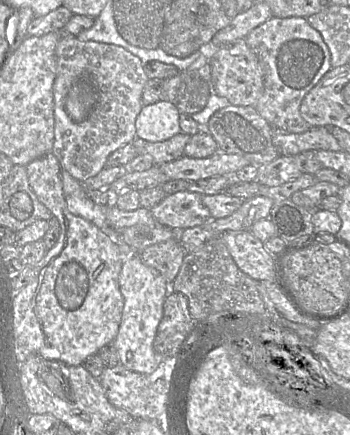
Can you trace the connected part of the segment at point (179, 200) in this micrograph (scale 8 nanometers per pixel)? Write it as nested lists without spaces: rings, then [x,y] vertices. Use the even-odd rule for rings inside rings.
[[[188,190],[177,192],[166,195],[150,211],[161,225],[173,231],[182,231],[204,225],[212,219],[202,197],[203,195]]]

